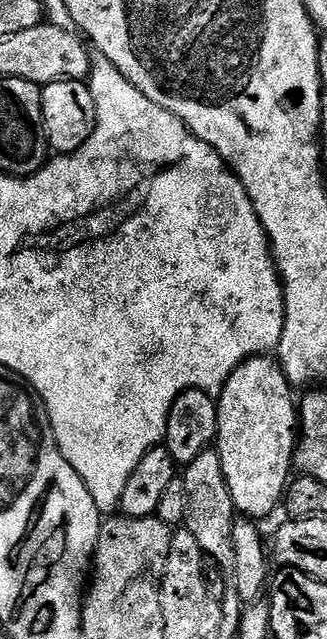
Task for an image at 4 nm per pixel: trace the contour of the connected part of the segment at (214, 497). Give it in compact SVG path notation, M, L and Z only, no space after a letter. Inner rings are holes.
M214 447L206 448L191 464L182 469L181 479L185 482L185 518L183 524L197 538L204 557L220 569L234 569L233 526L237 519L235 503L225 482L225 470L221 470L221 458Z

